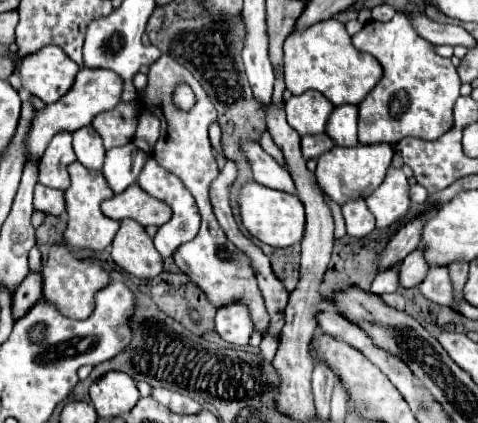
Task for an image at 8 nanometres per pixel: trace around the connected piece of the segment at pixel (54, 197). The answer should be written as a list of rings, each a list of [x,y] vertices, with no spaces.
[[[36,185],[34,189],[34,209],[44,215],[62,215],[64,213],[64,193],[58,189],[50,189],[44,185]]]

